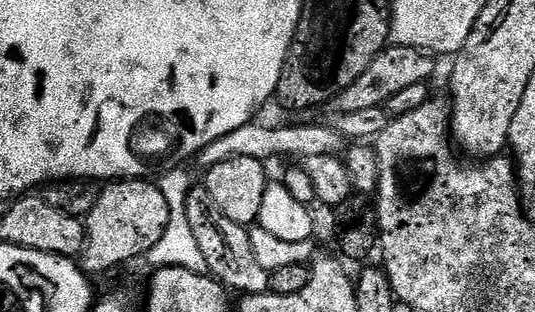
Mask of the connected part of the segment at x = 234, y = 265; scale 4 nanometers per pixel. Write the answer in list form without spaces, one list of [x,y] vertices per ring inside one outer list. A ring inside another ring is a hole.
[[[205,186],[191,187],[186,203],[188,222],[192,225],[192,235],[204,253],[209,275],[220,281],[227,289],[235,288],[238,294],[257,294],[269,289],[270,273],[265,272],[252,254],[252,242],[249,231],[243,225],[232,222],[215,208]]]

